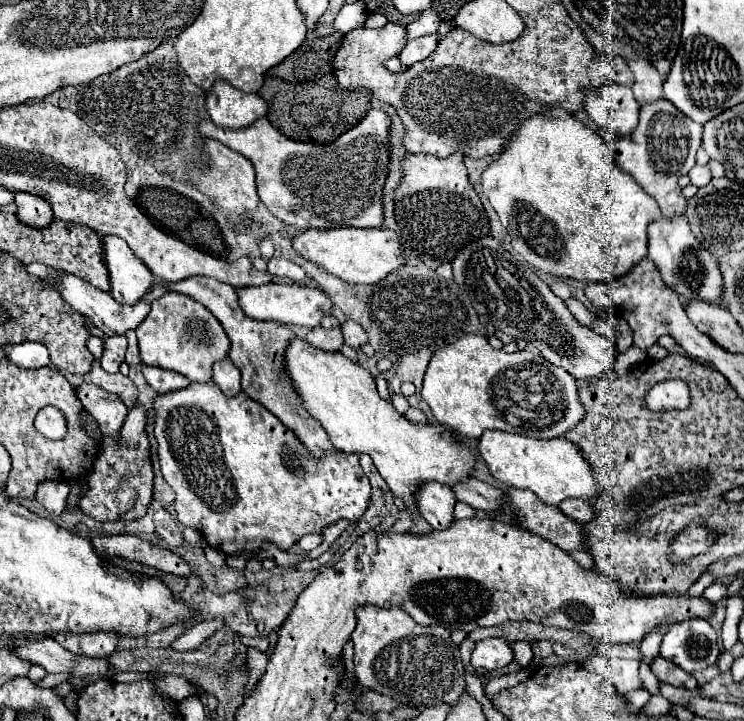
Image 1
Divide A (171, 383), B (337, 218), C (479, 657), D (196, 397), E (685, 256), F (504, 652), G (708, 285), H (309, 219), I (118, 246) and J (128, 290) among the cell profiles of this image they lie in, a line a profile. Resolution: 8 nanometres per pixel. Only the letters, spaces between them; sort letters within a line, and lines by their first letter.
A
B H
C F
D
E G
I J

